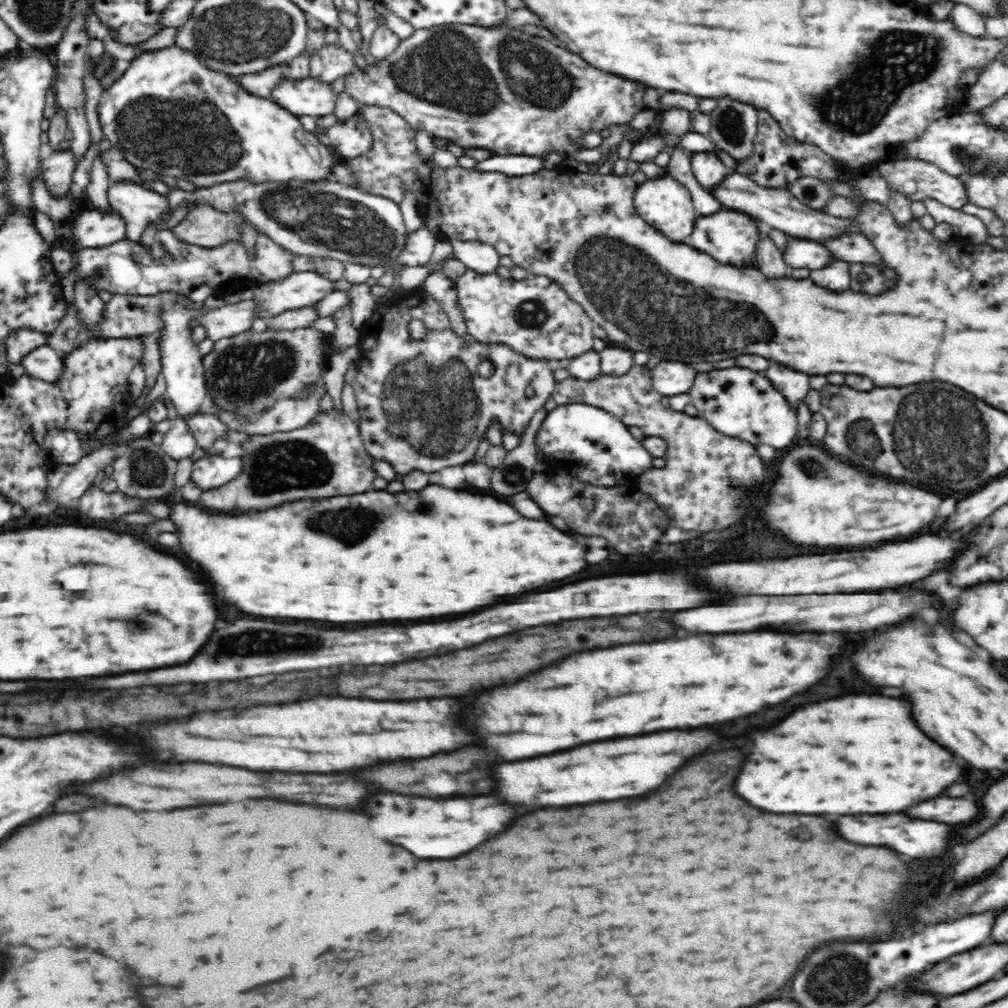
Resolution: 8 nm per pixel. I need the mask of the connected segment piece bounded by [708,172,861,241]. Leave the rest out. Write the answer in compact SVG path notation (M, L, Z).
M735 172L724 177L722 182L708 193L712 193L716 200L720 201L724 210L735 209L749 213L750 216L756 217L761 226L767 230L777 228L797 239L830 240L846 232L861 232L860 222L851 217L837 217L822 210L810 208L794 197L789 189L764 188L742 173Z

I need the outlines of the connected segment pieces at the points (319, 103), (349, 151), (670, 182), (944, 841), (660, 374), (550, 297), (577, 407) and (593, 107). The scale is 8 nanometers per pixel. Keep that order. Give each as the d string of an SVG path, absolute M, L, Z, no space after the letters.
M287 76L270 92L270 99L297 117L333 114L338 94L332 85L314 77L292 80Z
M356 113L338 123L325 132L335 156L344 161L361 159L373 144L367 121L362 114Z
M672 176L654 178L638 185L634 194L634 208L651 227L661 232L667 239L684 243L688 239L699 215L696 212L691 192Z
M860 814L860 816L840 816L836 818L836 830L840 832L842 838L846 838L848 842L856 842L856 844L866 844L866 846L876 846L876 844L888 844L892 850L900 852L900 854L908 854L912 858L934 858L940 856L944 852L944 848L950 844L950 834L952 828L948 824L938 824L938 822L928 822L928 820L914 820L910 816L898 816L898 814L888 814L884 816L876 816L876 814Z
M672 360L660 361L650 371L653 388L667 397L689 393L697 375L691 365Z
M467 268L462 276L454 280L454 286L458 291L459 306L466 319L467 332L477 338L477 341L501 342L510 345L511 349L523 356L548 361L576 358L592 349L595 339L592 330L596 324L581 304L578 304L557 281L550 280L547 276L534 274L522 280L514 280L512 276L501 278L496 271L482 274Z
M562 404L547 412L536 433L536 450L548 455L548 464L566 469L582 482L611 487L632 481L653 470L649 449L628 431L615 416L589 404Z
M508 20L491 26L454 23L416 29L411 36L401 40L398 48L384 60L379 60L368 66L368 70L356 67L353 72L346 74L344 87L344 91L354 100L372 106L389 108L404 117L406 122L409 122L412 126L412 129L424 131L432 138L447 139L463 149L475 148L482 153L537 156L538 158L546 158L548 152L556 152L560 156L568 157L568 154L574 154L574 152L582 150L584 136L590 132L600 133L603 129L607 129L612 125L628 124L636 113L646 109L646 106L642 103L642 95L645 90L646 86L644 84L637 85L634 80L628 80L622 76L594 68L594 65L588 64L580 56L572 54L570 50L560 48L554 42L544 40L544 37L530 36L529 33L522 32L519 27L508 24Z

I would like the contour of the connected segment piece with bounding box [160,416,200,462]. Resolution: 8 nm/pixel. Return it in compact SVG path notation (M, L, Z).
M180 416L171 420L171 426L160 445L176 462L181 458L200 454L194 435Z

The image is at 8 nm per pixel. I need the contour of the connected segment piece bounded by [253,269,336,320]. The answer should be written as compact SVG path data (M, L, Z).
M318 270L293 272L282 280L255 285L258 316L267 319L287 310L308 307L334 291L336 281L326 279Z

